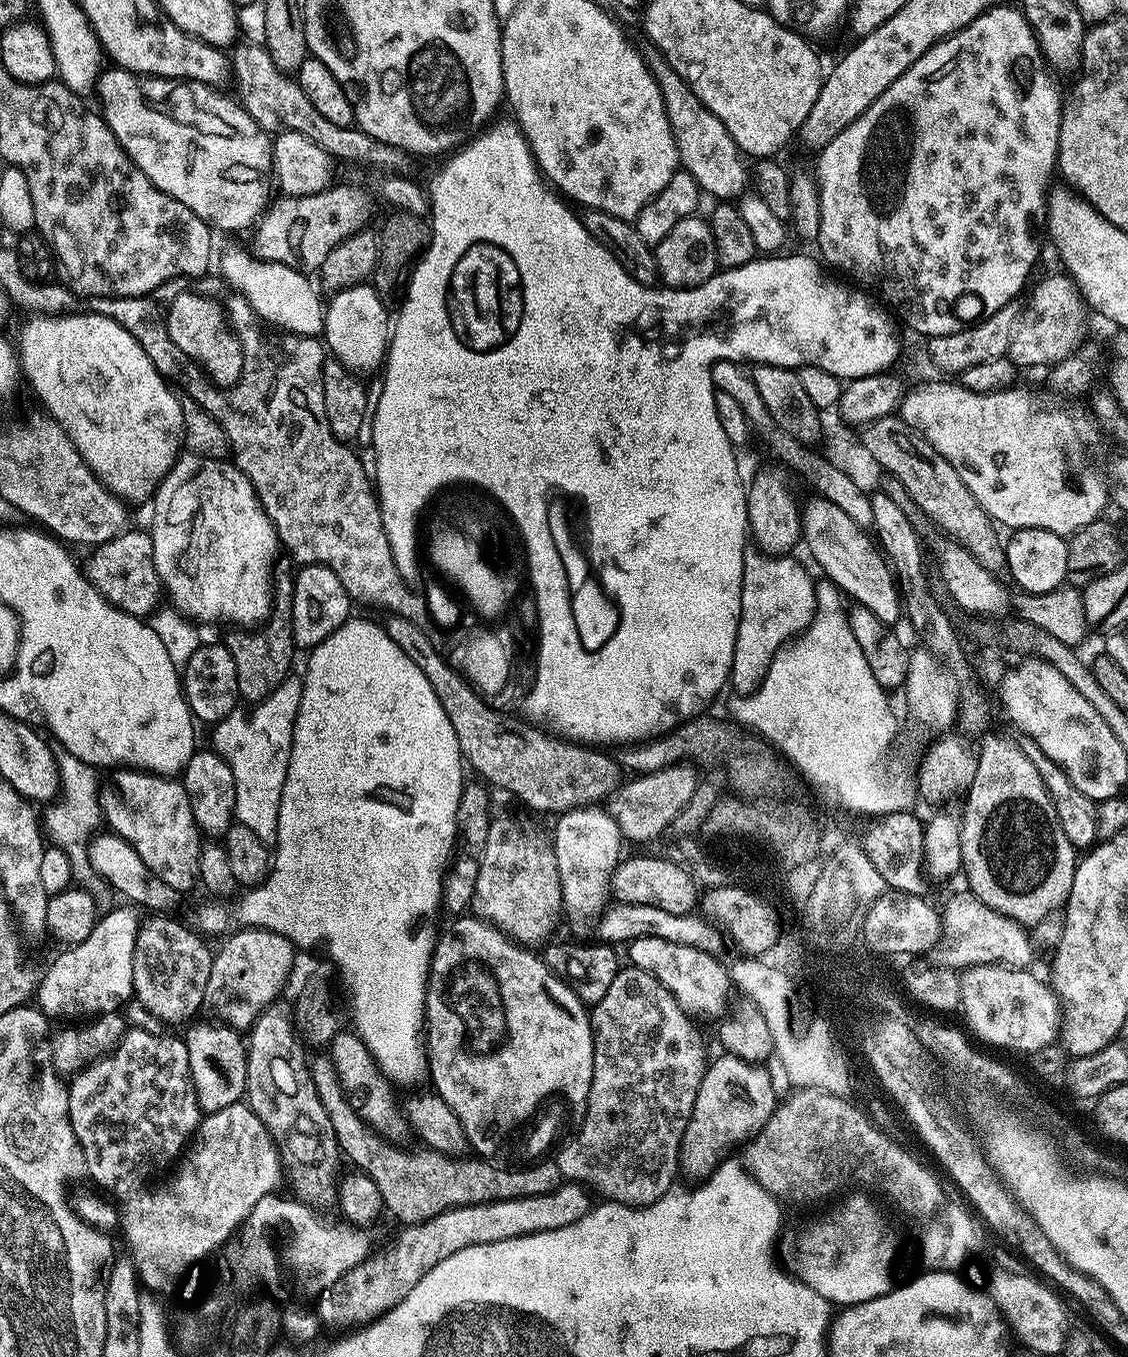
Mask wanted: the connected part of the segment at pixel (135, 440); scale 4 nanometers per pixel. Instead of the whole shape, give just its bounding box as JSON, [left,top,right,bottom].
[18,312,182,502]

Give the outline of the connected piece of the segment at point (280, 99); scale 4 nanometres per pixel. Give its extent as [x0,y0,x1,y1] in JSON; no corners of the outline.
[230,43,396,168]

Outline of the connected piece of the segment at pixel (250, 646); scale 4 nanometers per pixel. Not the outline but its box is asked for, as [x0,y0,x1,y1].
[222,558,298,702]

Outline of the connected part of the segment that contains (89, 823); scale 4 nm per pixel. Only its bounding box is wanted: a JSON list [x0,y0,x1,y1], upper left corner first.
[42,740,103,882]

